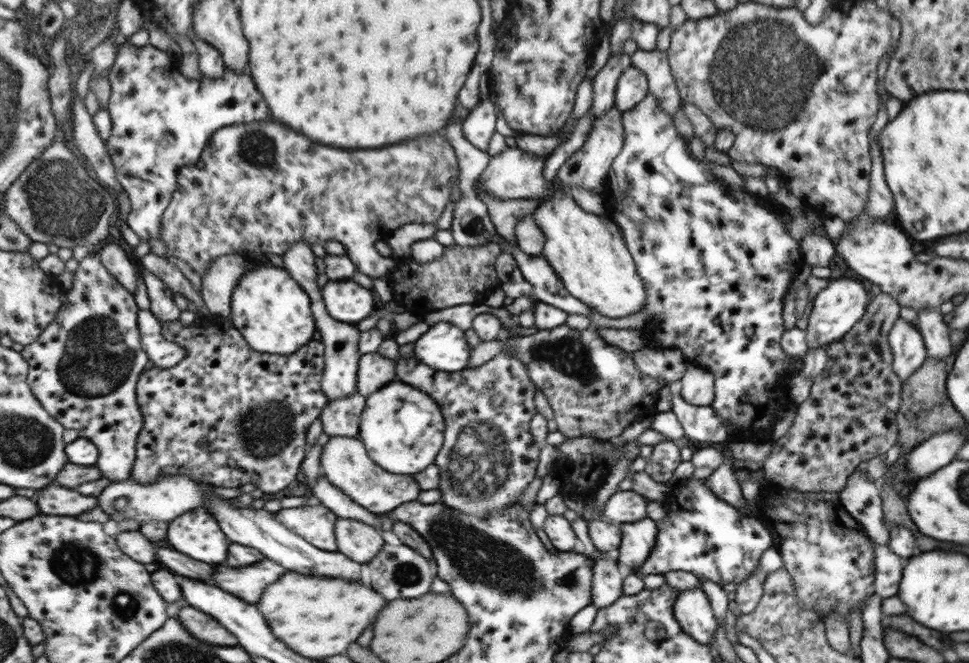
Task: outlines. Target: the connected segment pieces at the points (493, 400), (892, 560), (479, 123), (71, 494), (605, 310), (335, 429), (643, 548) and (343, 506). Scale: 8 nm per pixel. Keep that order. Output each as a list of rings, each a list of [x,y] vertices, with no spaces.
[[[504,351],[480,366],[458,372],[432,370],[416,358],[400,358],[396,374],[400,382],[420,386],[420,390],[432,394],[432,398],[444,406],[444,418],[448,418],[448,442],[444,442],[444,450],[440,450],[440,458],[436,458],[436,465],[444,472],[438,488],[442,492],[439,502],[476,518],[504,514],[510,505],[520,503],[522,492],[536,476],[542,448],[542,444],[535,442],[530,430],[530,421],[537,413],[535,394],[538,388],[527,373],[527,366],[512,351]]]
[[[872,544],[876,556],[876,582],[875,592],[882,599],[897,596],[899,584],[902,580],[904,560],[893,554],[888,546]]]
[[[481,101],[462,123],[464,138],[478,150],[487,152],[490,138],[496,132],[497,114],[492,102]]]
[[[50,486],[42,490],[40,494],[40,506],[46,514],[68,514],[78,516],[82,512],[94,510],[100,506],[100,498],[96,496],[84,496],[78,490],[62,488],[62,486]]]
[[[556,193],[547,199],[533,212],[532,216],[546,237],[543,255],[549,260],[550,266],[556,271],[566,290],[573,296],[591,306],[602,316],[622,318],[639,313],[647,304],[647,286],[639,275],[638,267],[631,251],[628,250],[626,239],[620,227],[608,214],[592,214],[582,210],[576,201]]]
[[[359,392],[346,398],[331,400],[321,417],[324,432],[331,437],[358,437],[360,415],[365,408],[365,396],[362,396]]]
[[[646,517],[640,522],[620,523],[623,544],[618,549],[617,564],[624,574],[636,573],[640,565],[651,556],[658,534],[657,522]]]
[[[320,477],[317,482],[318,484],[312,487],[312,491],[319,503],[331,508],[335,514],[340,514],[339,518],[360,520],[376,528],[376,516],[363,506],[356,504],[348,493],[342,490],[342,487],[332,484],[328,477]]]

